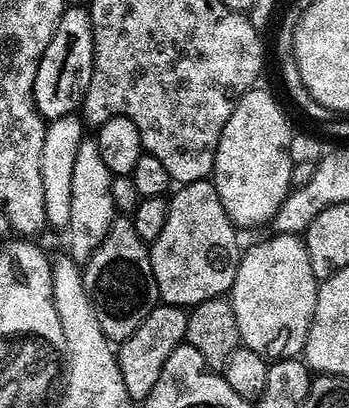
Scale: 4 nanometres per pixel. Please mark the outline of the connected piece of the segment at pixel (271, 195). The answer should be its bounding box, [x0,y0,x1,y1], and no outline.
[212,90,296,227]

